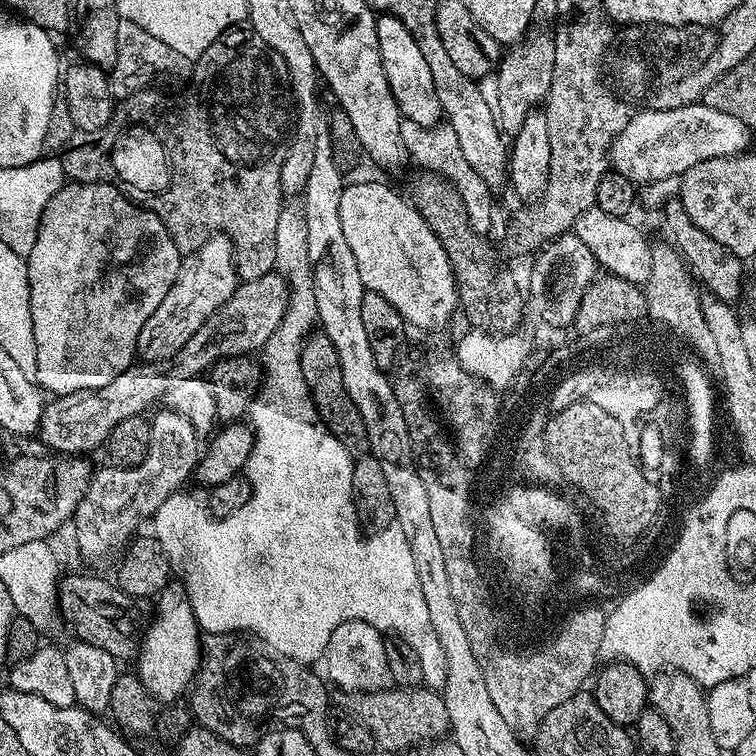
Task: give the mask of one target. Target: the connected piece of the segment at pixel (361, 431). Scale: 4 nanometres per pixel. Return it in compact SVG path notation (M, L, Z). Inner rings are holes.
M323 334L309 335L300 350L300 358L304 361L302 374L306 378L306 386L326 430L346 446L353 457L359 458L368 452L366 438L366 422L362 422L362 414L358 414L358 406L354 406L349 392L346 390L346 381L342 379L342 362L338 362L338 350L334 350L334 342Z

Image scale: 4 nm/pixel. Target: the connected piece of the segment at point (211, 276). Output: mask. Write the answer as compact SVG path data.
M217 234L202 242L198 250L187 253L180 261L176 280L166 290L166 298L158 305L158 310L146 318L142 334L138 334L136 354L141 361L159 362L179 357L182 346L194 338L227 305L235 294L238 277L236 274L236 254L227 236Z

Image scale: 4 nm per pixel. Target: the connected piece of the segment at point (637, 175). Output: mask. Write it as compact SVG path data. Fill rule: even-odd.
M706 103L678 106L677 108L658 108L648 106L645 112L629 115L626 126L618 138L614 138L612 149L608 152L611 167L618 174L626 174L637 186L644 186L651 180L668 180L684 175L690 166L698 166L698 162L706 162L706 158L722 158L737 156L740 152L749 151L753 133L738 118L726 114L723 110L714 110L714 106Z

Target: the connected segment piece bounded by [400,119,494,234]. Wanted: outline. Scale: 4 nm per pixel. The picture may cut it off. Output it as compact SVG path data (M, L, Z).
M401 119L400 133L411 163L416 163L417 169L435 172L443 180L449 180L462 197L462 206L466 206L466 218L470 218L470 226L474 226L474 230L481 234L491 233L493 189L488 188L478 175L478 170L474 170L474 166L466 162L462 146L458 146L458 134L454 134L452 127L447 122L441 122L427 128L418 122Z

